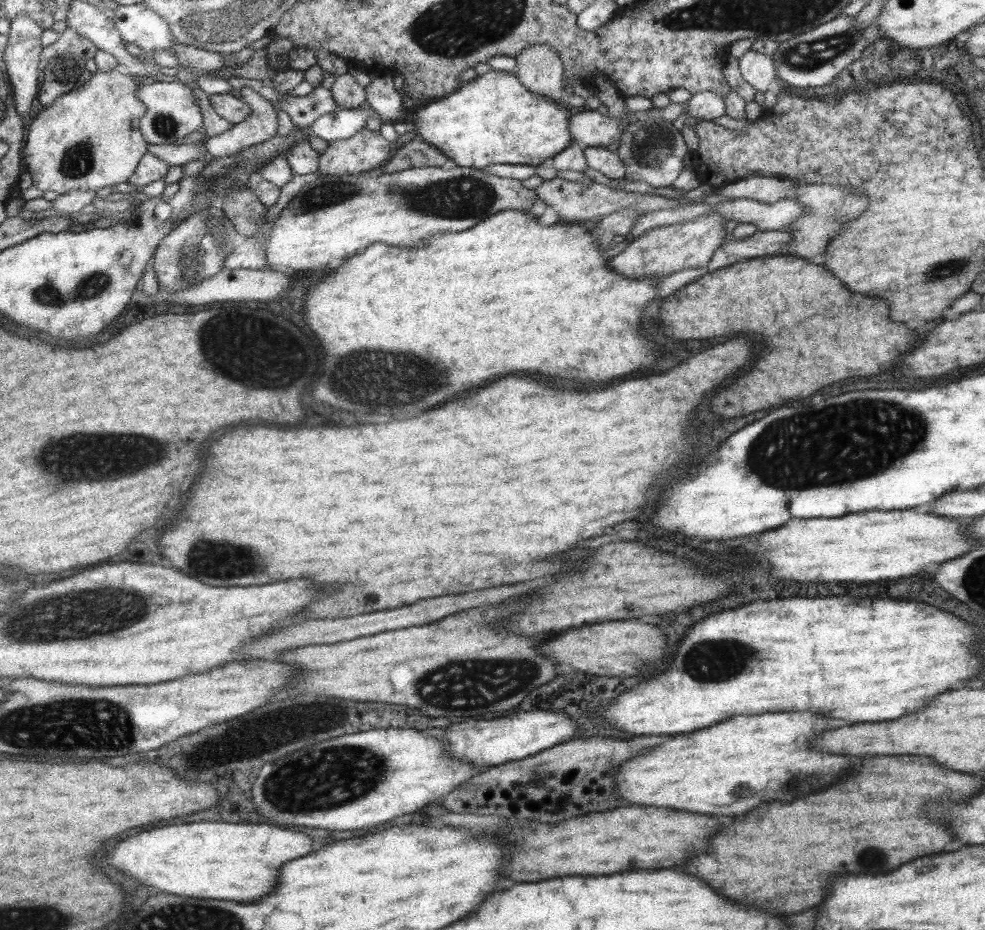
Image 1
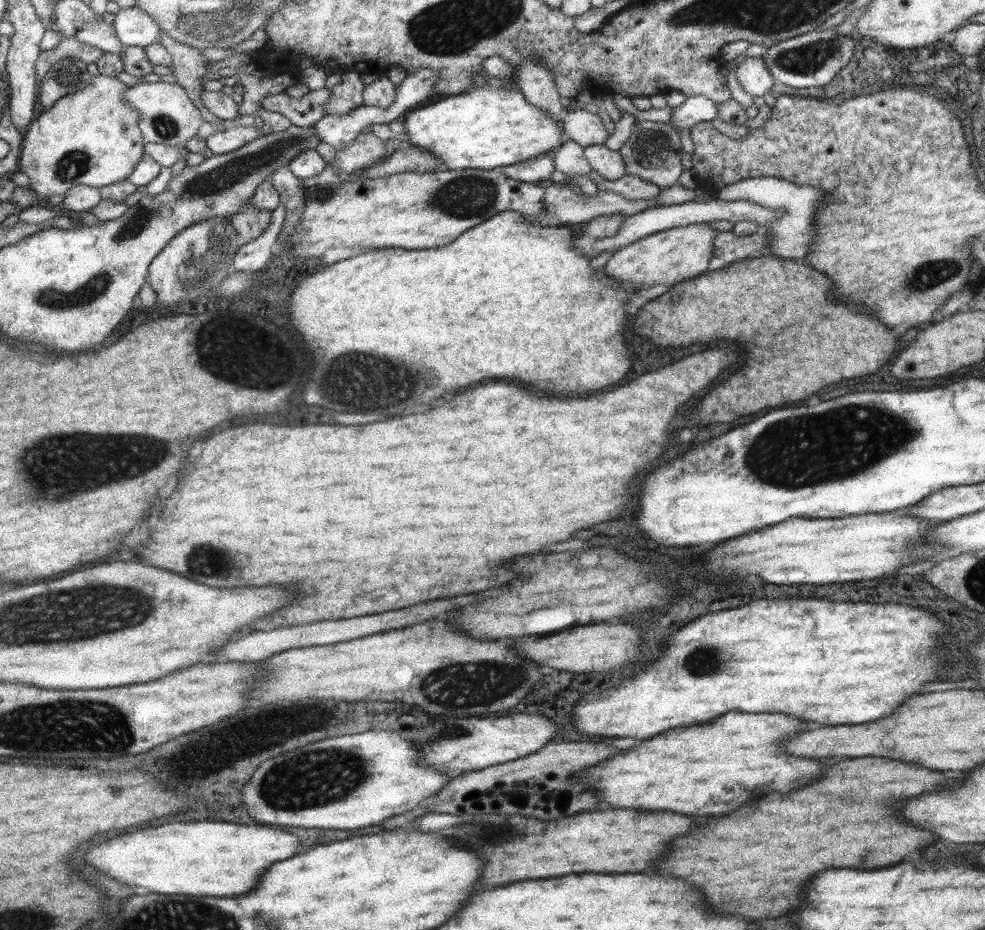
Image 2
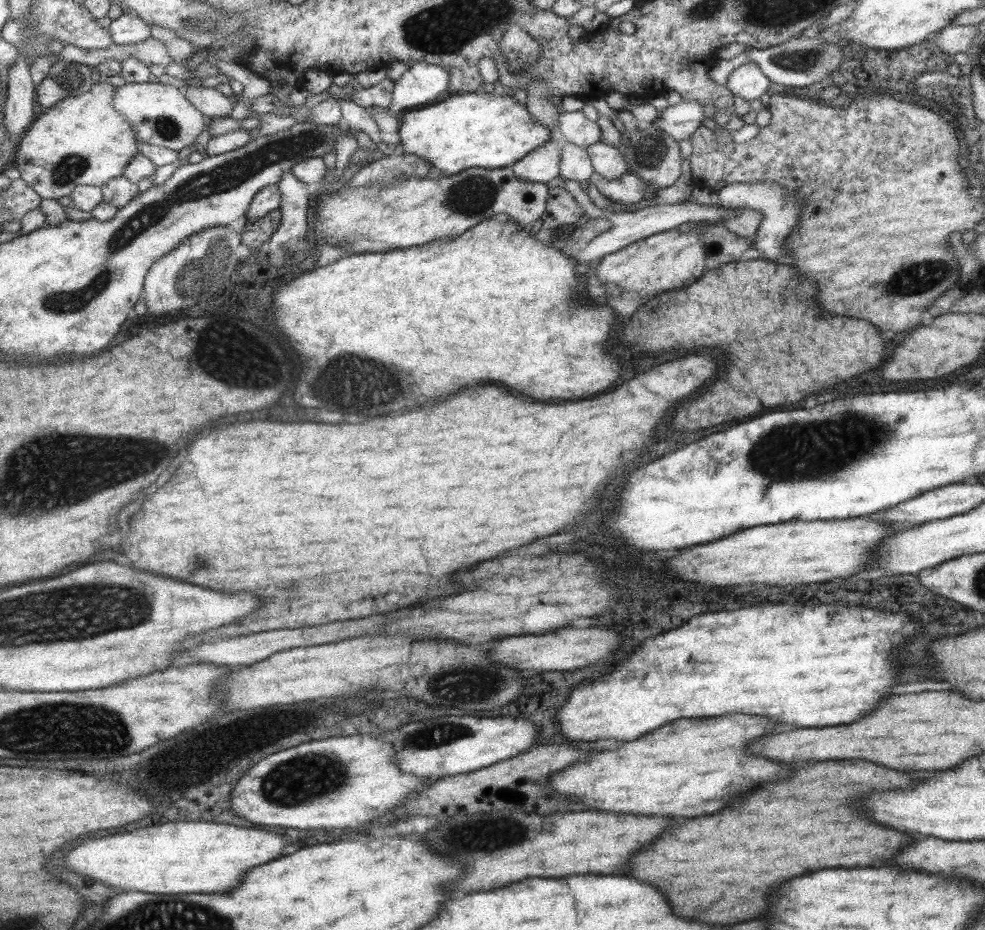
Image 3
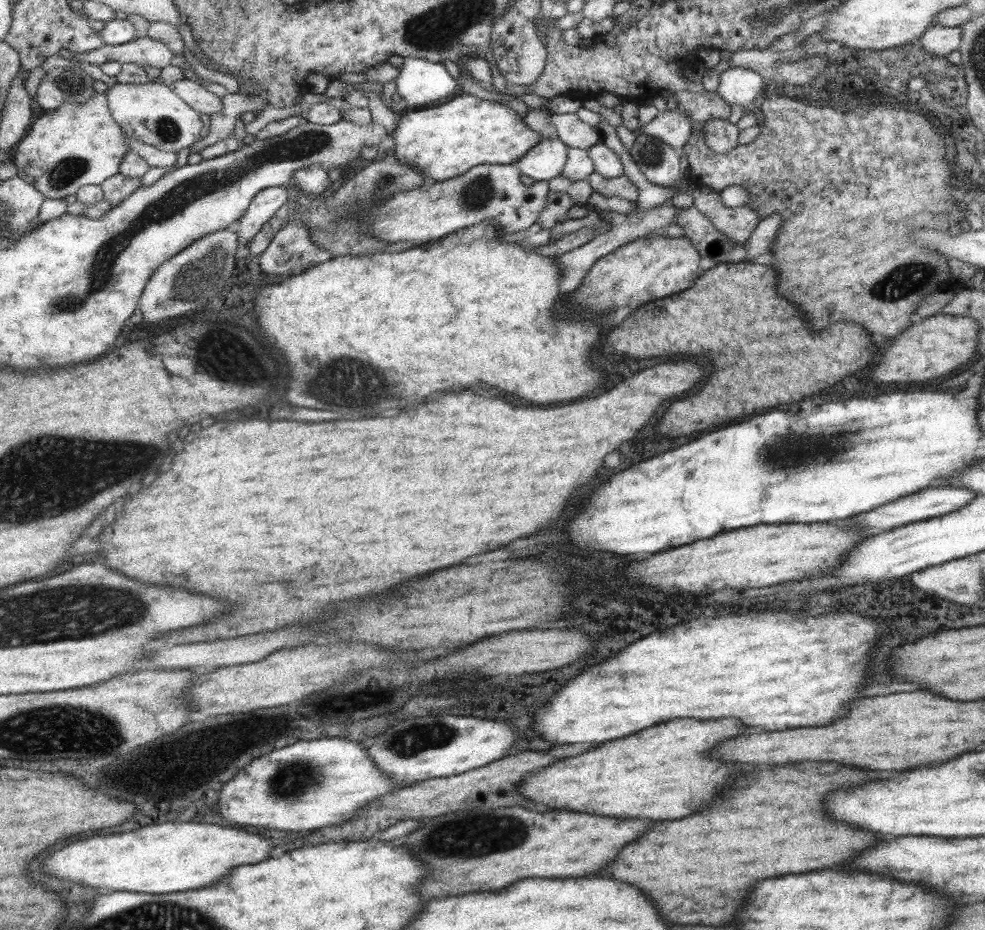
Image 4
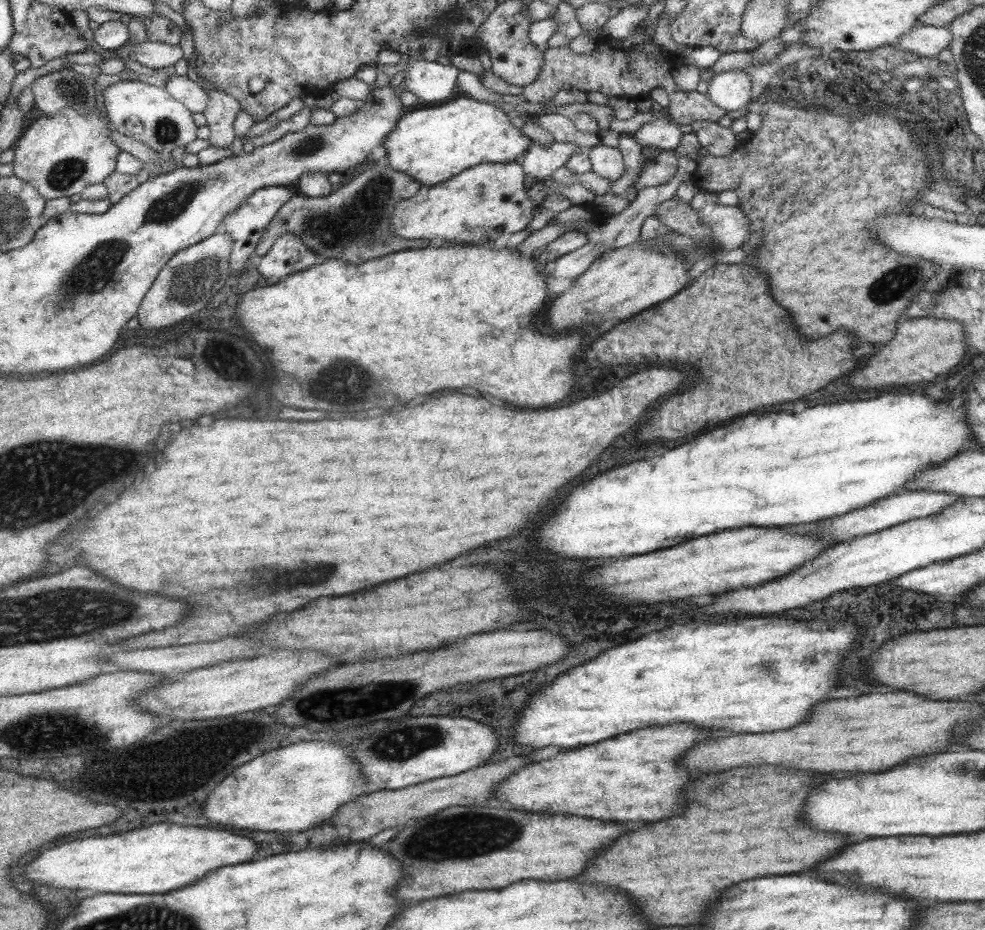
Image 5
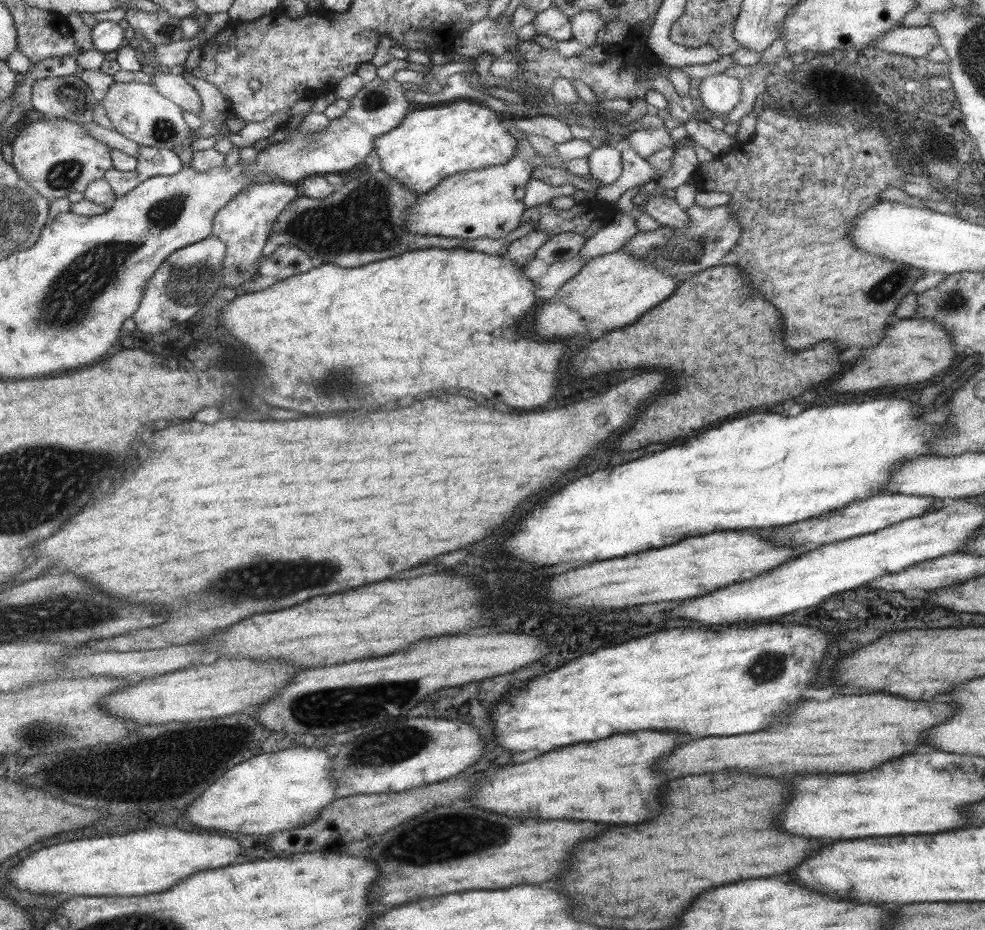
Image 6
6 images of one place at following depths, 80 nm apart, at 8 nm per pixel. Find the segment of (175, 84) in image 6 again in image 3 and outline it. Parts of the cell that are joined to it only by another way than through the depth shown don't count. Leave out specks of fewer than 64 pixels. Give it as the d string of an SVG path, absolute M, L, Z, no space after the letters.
M183 86L186 96L205 116L229 117L235 108L229 96L223 96L215 87Z

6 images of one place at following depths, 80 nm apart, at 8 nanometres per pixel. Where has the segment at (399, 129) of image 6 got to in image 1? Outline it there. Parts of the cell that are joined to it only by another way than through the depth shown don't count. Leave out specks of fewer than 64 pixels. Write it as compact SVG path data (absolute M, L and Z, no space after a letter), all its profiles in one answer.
M490 70L482 76L477 76L477 78L472 81L460 83L457 89L449 93L446 97L442 97L442 99L432 102L431 104L427 103L424 107L417 109L412 117L412 125L415 125L415 128L417 128L416 136L427 144L432 144L435 148L439 149L449 160L453 160L455 167L481 169L488 167L490 164L540 165L542 163L548 163L551 158L563 151L569 143L573 142L571 133L569 133L569 116L572 111L573 110L565 104L554 104L552 100L544 98L544 96L529 92L528 89L520 83L519 77L517 77L515 73L499 73Z

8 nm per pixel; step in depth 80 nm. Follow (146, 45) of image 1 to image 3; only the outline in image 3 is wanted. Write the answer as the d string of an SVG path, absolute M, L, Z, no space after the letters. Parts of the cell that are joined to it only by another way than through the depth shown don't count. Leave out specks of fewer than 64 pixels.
M133 11L124 12L109 26L113 42L118 45L132 45L151 38L152 27Z

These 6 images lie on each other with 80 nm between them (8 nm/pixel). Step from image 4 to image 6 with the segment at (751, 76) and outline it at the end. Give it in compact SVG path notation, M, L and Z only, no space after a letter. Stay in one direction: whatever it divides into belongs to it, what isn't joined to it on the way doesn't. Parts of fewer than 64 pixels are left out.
M723 73L707 76L697 86L698 100L716 116L728 113L739 100L739 84L738 78L727 77Z

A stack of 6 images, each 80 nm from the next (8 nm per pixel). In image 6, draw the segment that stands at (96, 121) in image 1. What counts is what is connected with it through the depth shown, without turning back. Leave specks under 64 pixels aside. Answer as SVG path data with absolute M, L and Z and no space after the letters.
M50 118L33 122L11 142L12 165L50 201L65 198L71 192L85 192L88 186L103 179L113 168L111 148L95 140L81 122L66 118Z

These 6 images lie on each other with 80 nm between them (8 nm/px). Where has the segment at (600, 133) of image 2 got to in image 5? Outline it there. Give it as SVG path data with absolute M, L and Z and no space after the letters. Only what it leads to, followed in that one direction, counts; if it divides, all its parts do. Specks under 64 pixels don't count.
M542 112L535 116L536 125L546 130L553 137L554 142L573 143L581 148L590 148L600 144L596 134L579 132L571 121L557 113Z

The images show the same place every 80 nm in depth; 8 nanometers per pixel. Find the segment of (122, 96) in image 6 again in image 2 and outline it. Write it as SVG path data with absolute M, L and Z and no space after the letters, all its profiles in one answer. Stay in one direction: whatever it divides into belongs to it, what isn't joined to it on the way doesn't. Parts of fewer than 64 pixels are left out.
M178 82L138 83L129 87L122 100L140 112L140 129L146 143L163 143L169 146L184 146L193 140L205 120L200 108Z

